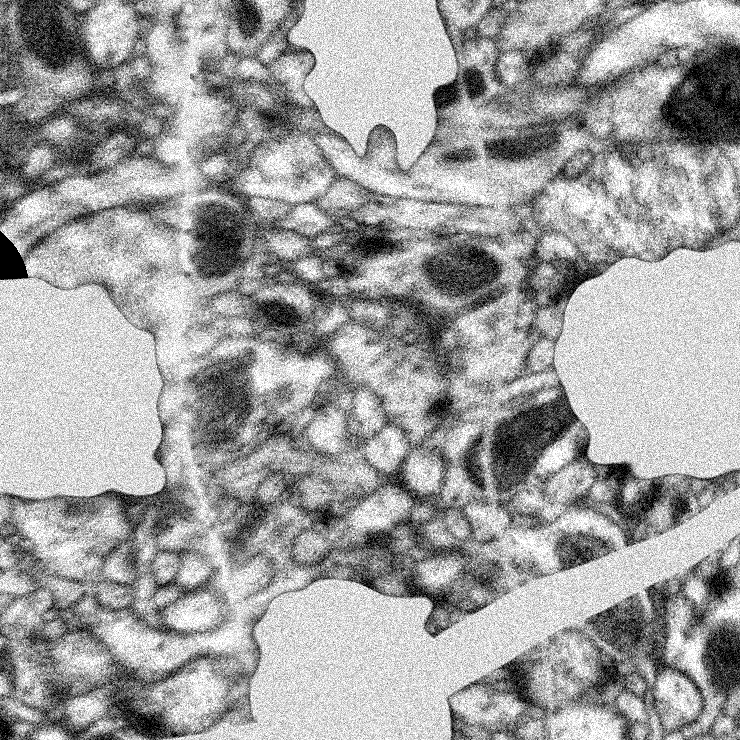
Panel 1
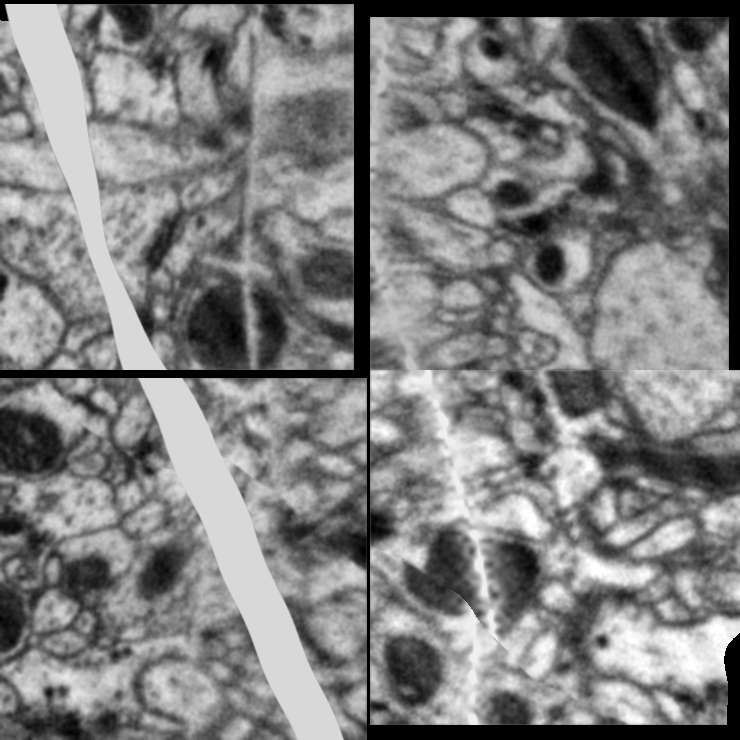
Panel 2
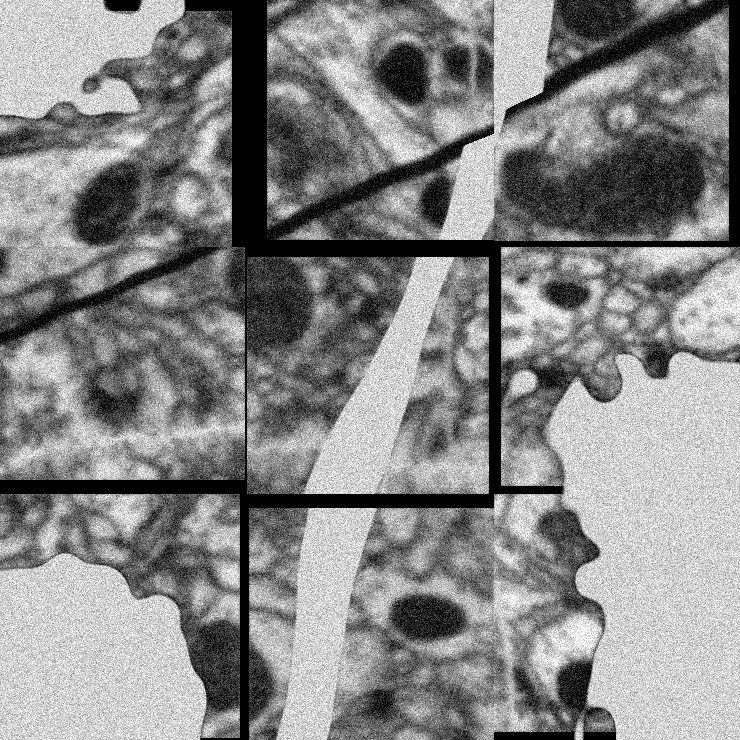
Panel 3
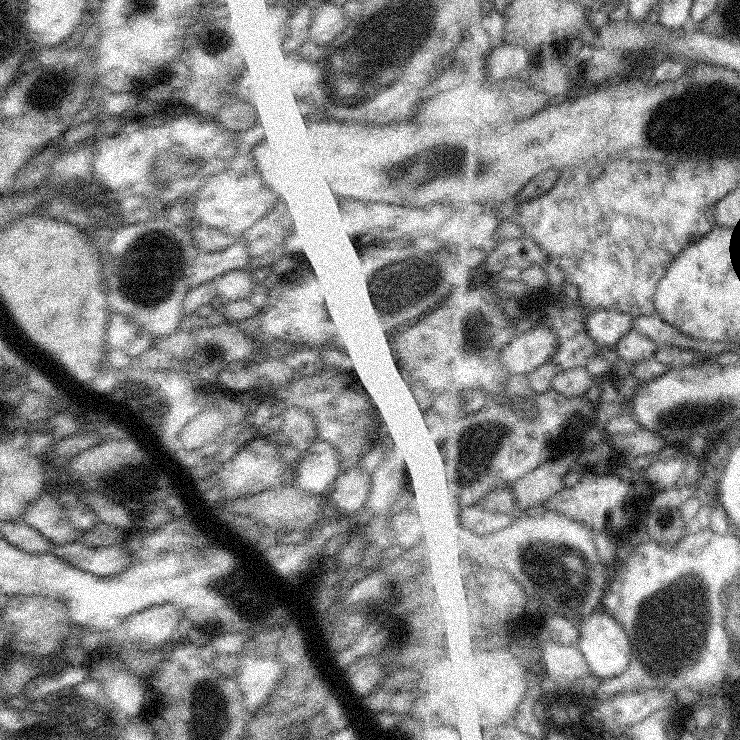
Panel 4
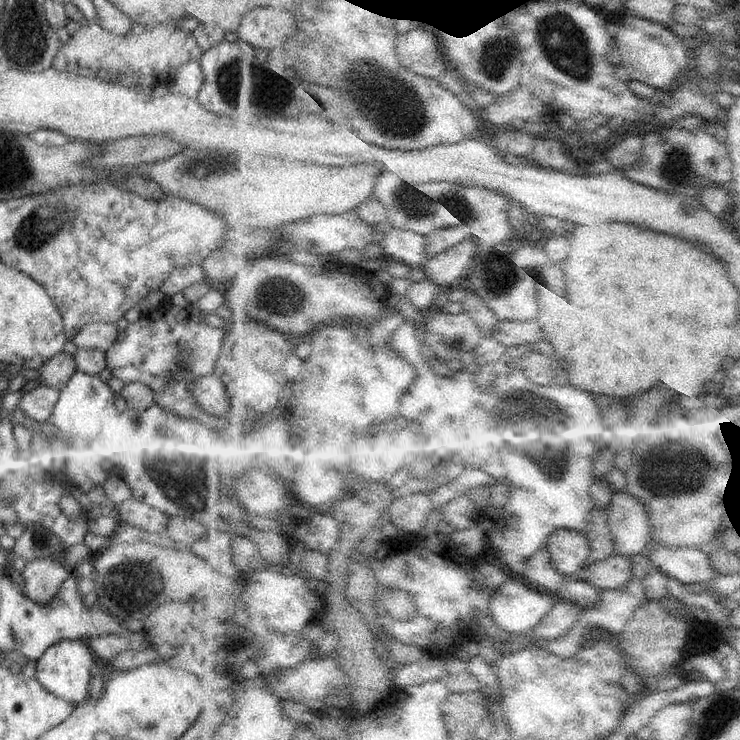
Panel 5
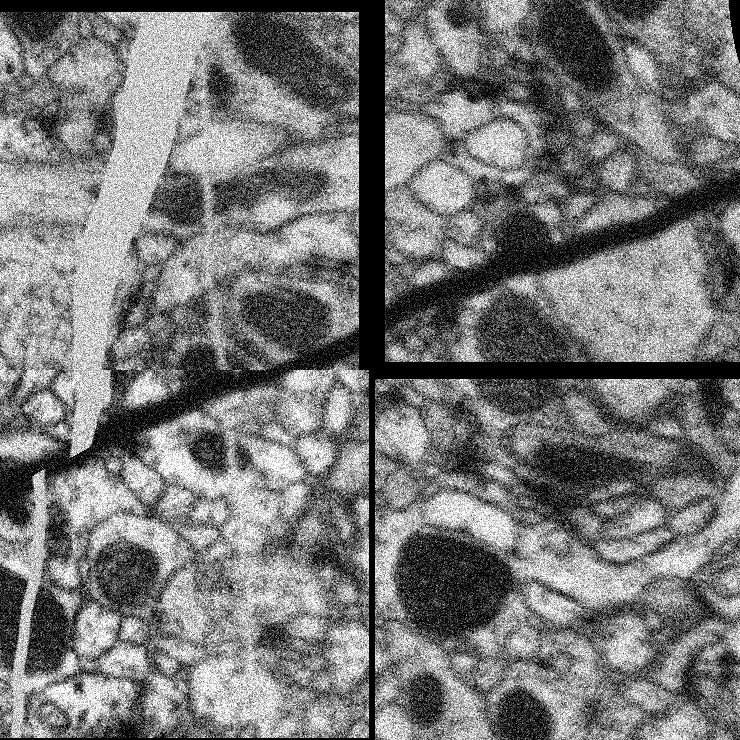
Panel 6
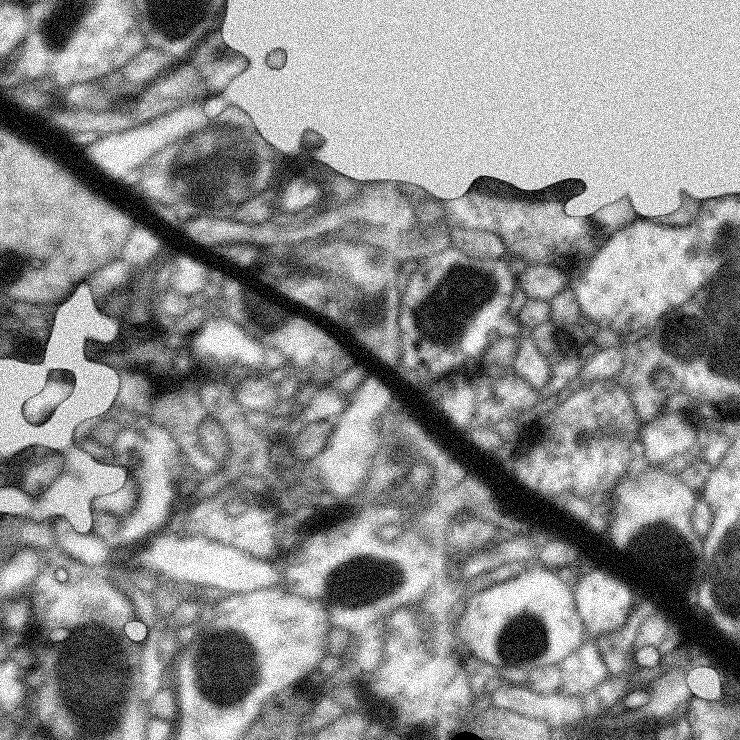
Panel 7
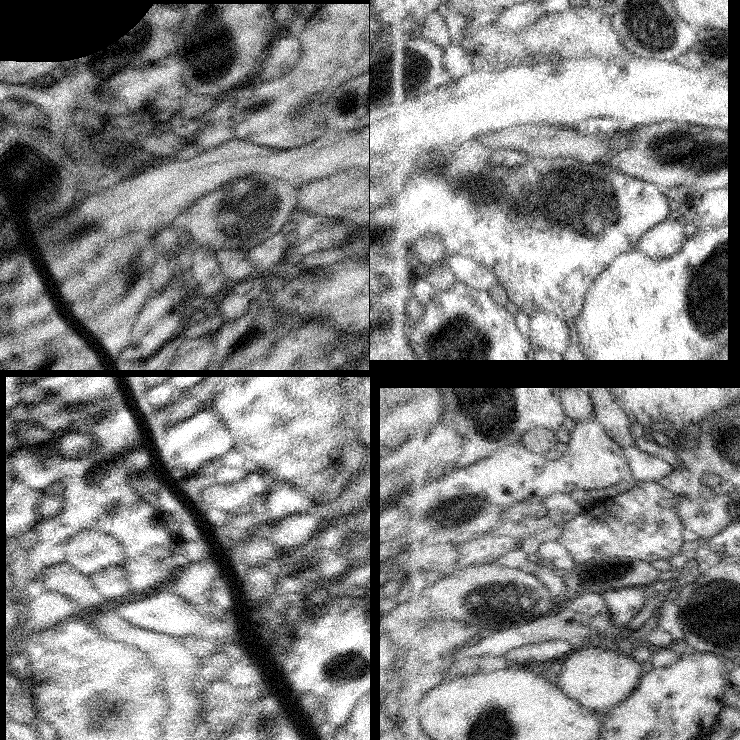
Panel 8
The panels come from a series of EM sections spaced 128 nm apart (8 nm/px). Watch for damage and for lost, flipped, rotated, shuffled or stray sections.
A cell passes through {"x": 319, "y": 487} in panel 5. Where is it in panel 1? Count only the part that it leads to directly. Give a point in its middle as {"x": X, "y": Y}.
{"x": 386, "y": 452}

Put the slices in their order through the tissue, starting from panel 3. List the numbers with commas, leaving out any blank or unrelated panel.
3, 7, 8, 5, 1, 4, 6, 2

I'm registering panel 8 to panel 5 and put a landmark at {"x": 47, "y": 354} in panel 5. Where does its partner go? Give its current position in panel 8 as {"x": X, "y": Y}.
{"x": 624, "y": 404}

